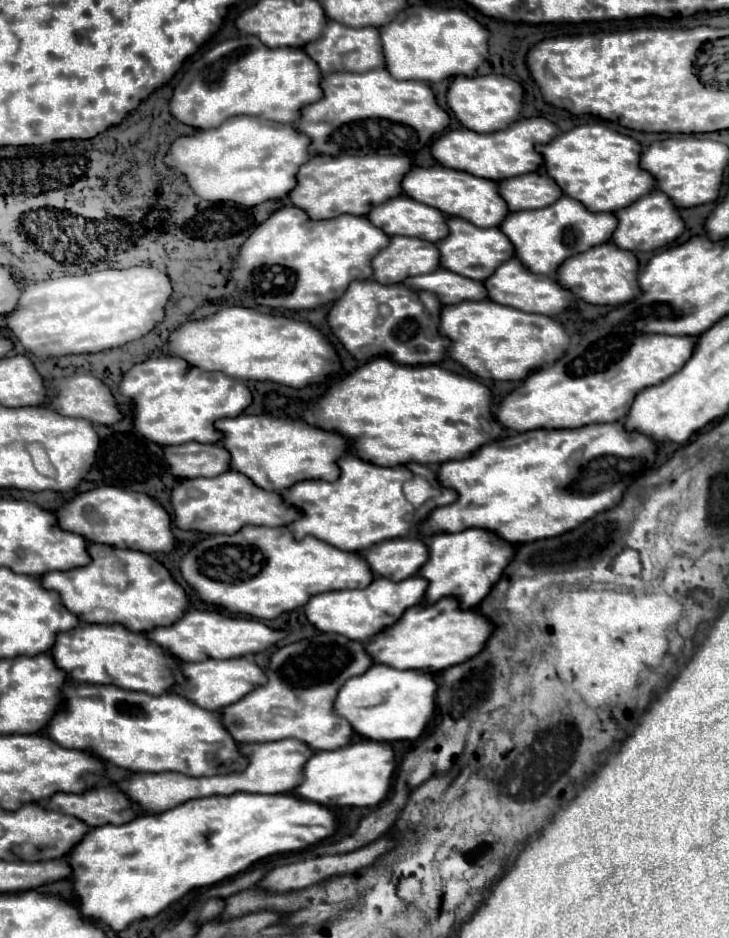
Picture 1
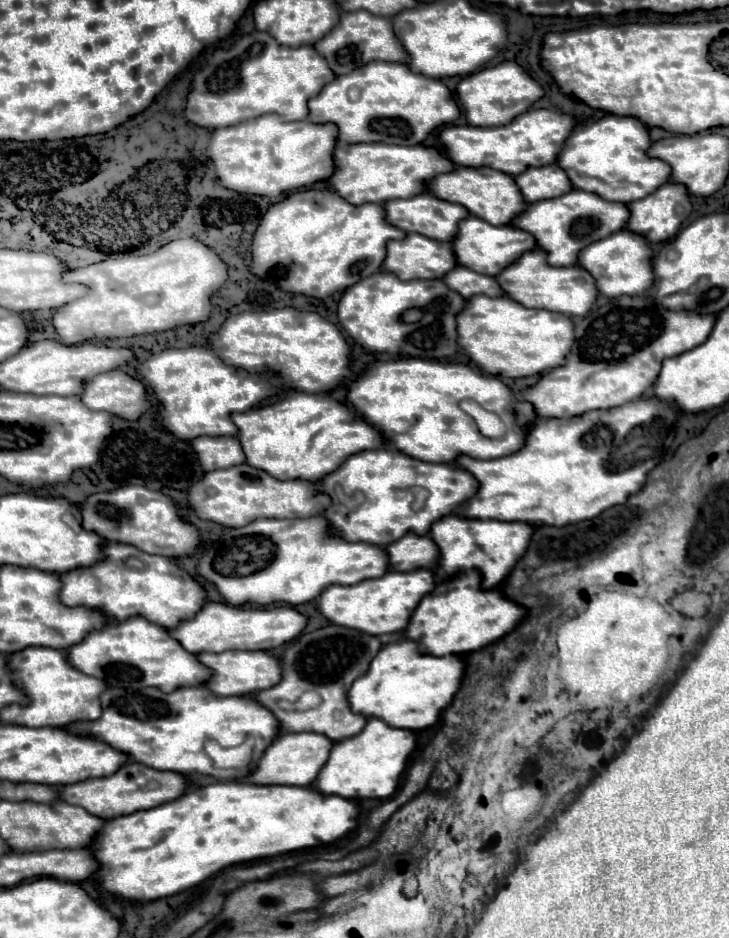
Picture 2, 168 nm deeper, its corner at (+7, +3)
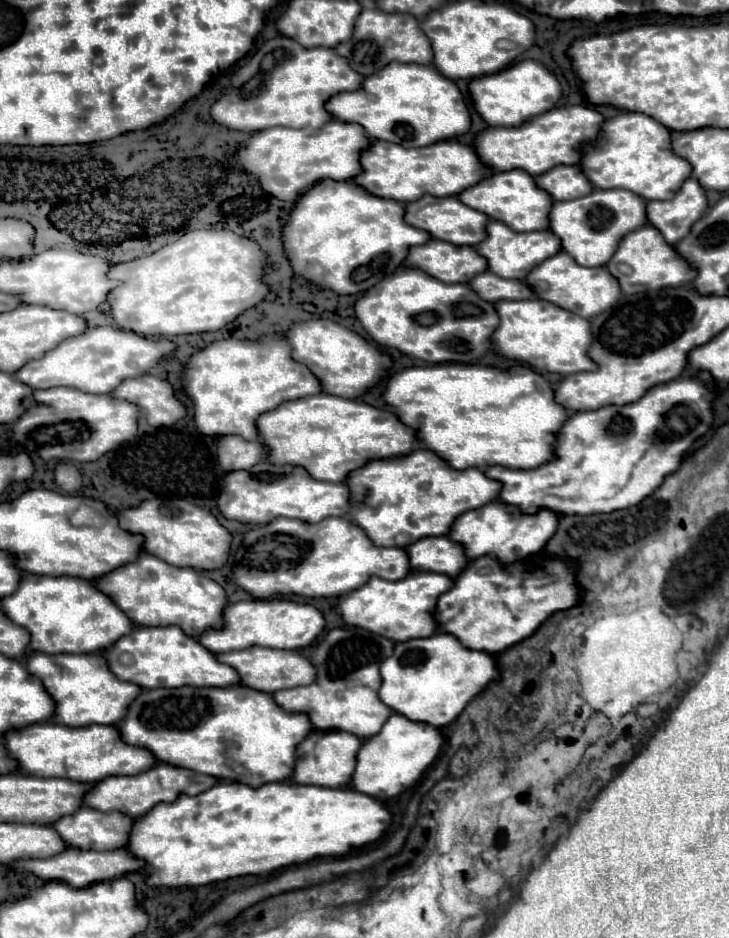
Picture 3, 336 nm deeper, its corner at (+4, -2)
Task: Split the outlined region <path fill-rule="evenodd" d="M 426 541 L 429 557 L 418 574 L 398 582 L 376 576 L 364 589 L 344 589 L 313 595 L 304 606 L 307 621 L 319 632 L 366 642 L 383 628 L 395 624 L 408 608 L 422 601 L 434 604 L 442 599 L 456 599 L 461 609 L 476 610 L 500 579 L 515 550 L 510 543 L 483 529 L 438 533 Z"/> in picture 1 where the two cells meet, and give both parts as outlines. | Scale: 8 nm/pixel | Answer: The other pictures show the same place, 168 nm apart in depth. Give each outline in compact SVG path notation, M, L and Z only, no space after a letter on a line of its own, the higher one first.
M466 529L460 533L438 533L426 539L429 557L418 575L427 581L425 604L442 599L456 599L463 610L476 610L498 582L514 556L515 547L483 529Z
M418 574L398 582L376 576L364 589L344 589L311 596L304 606L305 617L319 632L366 642L383 628L395 624L408 608L422 602L427 584Z

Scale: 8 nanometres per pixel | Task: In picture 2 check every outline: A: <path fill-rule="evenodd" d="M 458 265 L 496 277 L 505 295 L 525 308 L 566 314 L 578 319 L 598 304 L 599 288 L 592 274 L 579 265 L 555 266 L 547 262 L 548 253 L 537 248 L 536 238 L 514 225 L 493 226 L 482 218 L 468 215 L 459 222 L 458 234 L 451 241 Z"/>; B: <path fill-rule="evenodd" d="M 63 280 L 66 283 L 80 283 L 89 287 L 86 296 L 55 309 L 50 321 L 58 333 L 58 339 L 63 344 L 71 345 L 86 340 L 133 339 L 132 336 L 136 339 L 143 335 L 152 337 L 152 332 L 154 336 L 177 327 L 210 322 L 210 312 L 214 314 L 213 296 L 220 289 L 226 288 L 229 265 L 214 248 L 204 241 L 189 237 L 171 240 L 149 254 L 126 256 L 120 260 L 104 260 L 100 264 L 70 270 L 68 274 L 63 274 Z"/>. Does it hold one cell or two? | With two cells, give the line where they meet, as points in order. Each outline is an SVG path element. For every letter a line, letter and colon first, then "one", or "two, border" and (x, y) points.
A: two, border (536, 246), (534, 249), (526, 251), (494, 276)
B: one

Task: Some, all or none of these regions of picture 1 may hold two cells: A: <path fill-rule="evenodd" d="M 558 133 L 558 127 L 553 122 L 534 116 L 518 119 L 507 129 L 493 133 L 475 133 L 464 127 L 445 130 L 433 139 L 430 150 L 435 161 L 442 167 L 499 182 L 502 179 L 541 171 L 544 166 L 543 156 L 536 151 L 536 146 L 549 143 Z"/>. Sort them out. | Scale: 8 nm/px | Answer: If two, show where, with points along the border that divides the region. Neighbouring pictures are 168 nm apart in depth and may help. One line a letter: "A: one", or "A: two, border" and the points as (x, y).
A: one

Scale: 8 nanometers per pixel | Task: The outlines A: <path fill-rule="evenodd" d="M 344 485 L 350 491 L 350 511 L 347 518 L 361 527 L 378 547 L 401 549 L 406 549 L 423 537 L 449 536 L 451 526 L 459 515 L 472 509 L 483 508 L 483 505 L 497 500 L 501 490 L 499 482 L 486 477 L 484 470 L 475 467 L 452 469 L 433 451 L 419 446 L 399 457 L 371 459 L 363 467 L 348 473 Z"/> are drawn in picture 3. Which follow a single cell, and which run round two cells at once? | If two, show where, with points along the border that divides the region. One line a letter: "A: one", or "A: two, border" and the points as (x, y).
A: one

